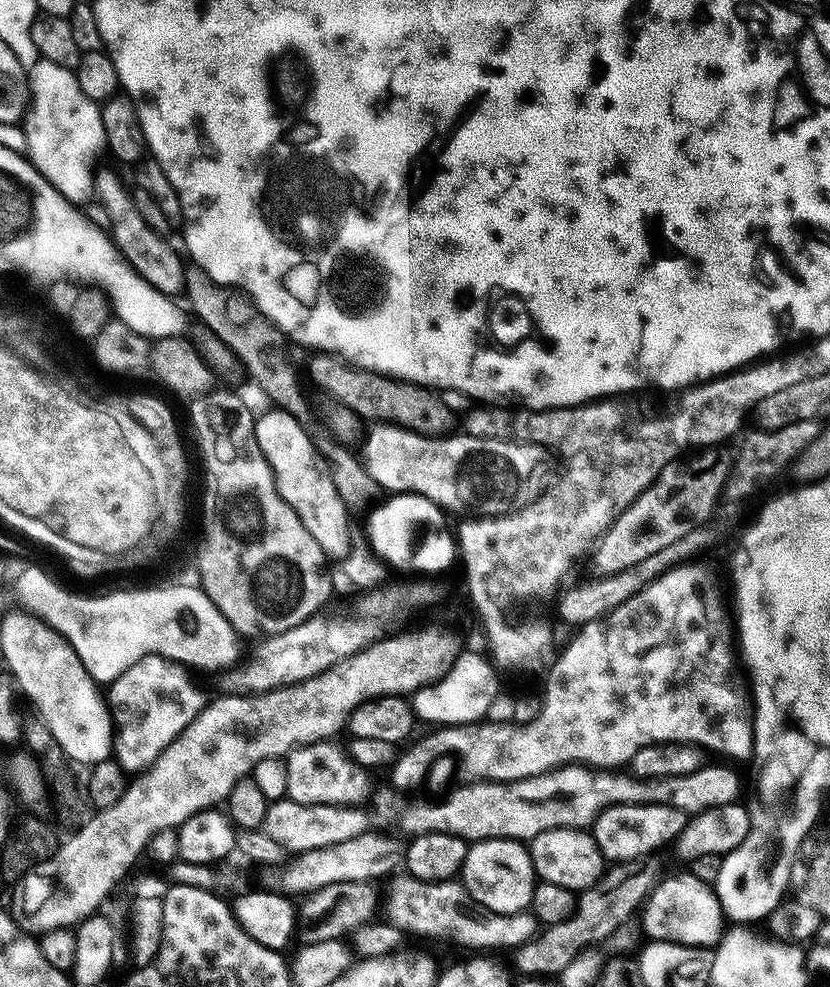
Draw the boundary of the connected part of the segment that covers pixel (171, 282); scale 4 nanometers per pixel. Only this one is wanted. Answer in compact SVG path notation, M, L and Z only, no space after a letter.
M97 167L94 172L94 200L100 203L104 216L108 219L107 231L115 244L124 263L143 278L147 284L154 286L164 296L179 297L184 291L185 263L180 256L164 241L165 237L153 230L142 218L136 203L132 200L132 192L108 168Z

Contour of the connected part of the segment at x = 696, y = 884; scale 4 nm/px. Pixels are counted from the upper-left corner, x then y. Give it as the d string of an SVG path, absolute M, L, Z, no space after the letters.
M690 874L668 876L657 883L642 904L644 932L656 942L685 944L688 948L711 949L725 935L726 917L715 891Z

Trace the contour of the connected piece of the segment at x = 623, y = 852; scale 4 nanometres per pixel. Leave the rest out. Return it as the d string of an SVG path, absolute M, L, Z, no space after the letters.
M614 804L591 825L605 861L623 862L659 853L663 844L671 845L686 823L685 813L668 804Z

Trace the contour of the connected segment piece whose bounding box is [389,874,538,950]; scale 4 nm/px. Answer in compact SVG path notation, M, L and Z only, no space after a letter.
M407 874L394 884L396 894L392 898L390 922L405 933L417 932L420 936L433 936L436 940L454 940L466 948L509 948L522 947L538 932L538 921L531 911L514 914L498 914L486 910L456 880L443 880L428 884Z

